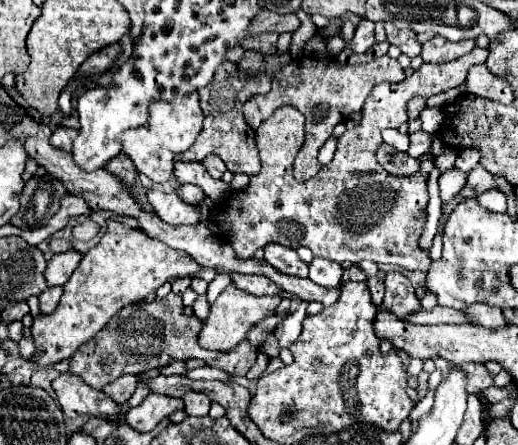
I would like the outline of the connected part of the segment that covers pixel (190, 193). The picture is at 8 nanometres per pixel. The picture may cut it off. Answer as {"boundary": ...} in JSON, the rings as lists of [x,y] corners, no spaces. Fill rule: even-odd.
{"boundary":[[[180,184],[180,186],[176,188],[176,194],[178,194],[184,202],[188,202],[188,204],[200,204],[200,202],[206,198],[206,194],[202,192],[202,188],[198,188],[198,186],[194,186],[194,184]]]}

